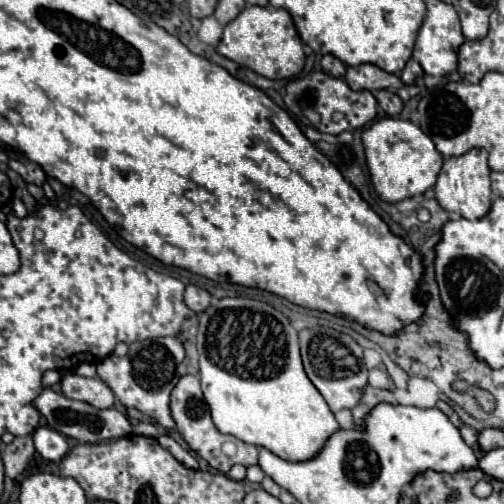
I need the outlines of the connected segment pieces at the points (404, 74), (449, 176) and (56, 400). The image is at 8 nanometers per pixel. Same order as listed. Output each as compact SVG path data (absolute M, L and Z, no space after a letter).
M410 60L408 64L406 64L406 68L400 72L400 80L404 82L404 84L414 84L418 78L422 78L424 76L424 70L420 68L420 64L416 62L416 60Z
M472 148L470 152L448 158L442 166L438 182L434 186L436 200L446 212L456 212L466 220L478 220L488 214L492 204L490 192L490 168L488 168L488 152L484 148Z
M42 388L40 396L34 400L36 408L40 410L40 414L48 420L48 426L54 428L56 432L70 436L78 442L86 442L86 444L96 444L96 442L104 442L104 440L112 440L112 438L122 438L128 436L132 426L126 414L122 414L116 408L108 408L108 410L98 410L86 402L78 402L78 400L70 400L64 394L54 392L52 388Z

